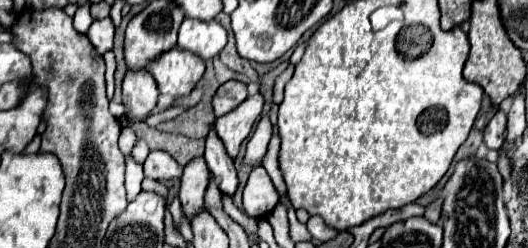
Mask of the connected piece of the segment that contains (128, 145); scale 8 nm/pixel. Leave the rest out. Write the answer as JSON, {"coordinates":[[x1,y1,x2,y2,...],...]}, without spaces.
{"coordinates":[[129,126,122,129,118,143,119,148,121,152,124,154,124,156,130,155,132,153,136,140,137,137]]}

